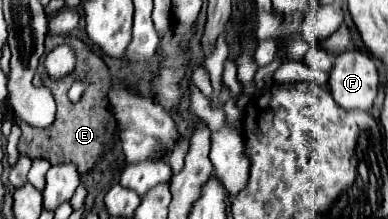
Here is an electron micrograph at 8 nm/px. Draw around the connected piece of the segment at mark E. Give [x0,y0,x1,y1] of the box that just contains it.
[19,34,115,174]

